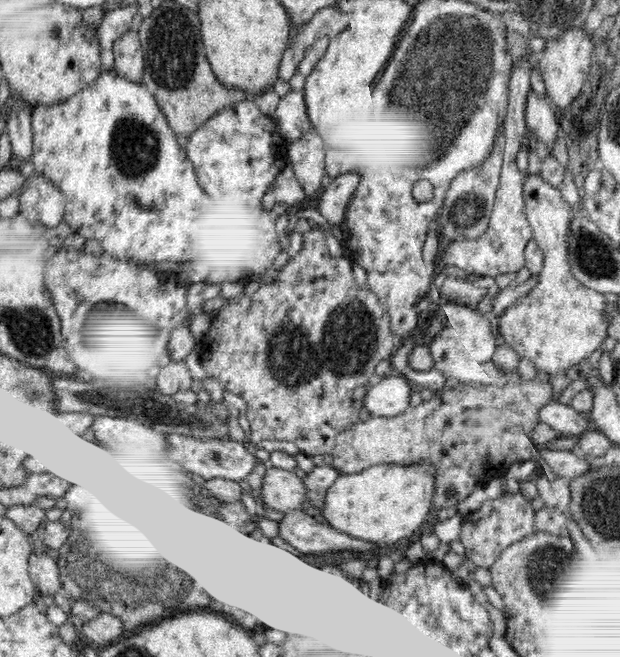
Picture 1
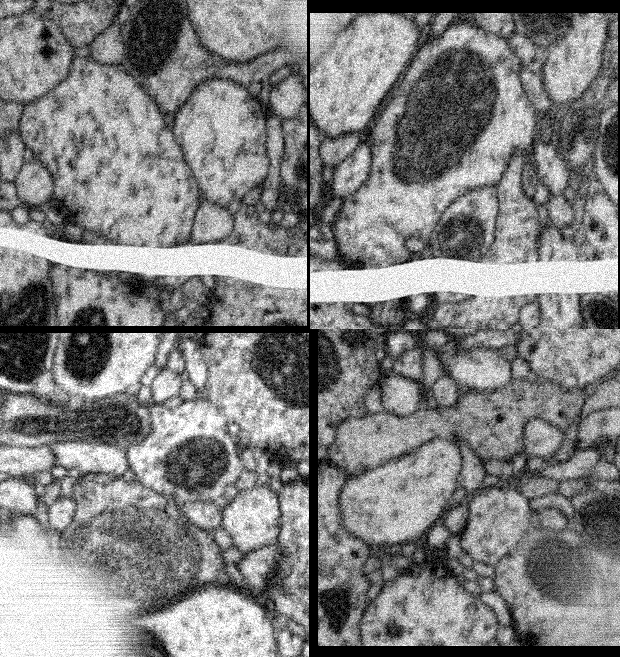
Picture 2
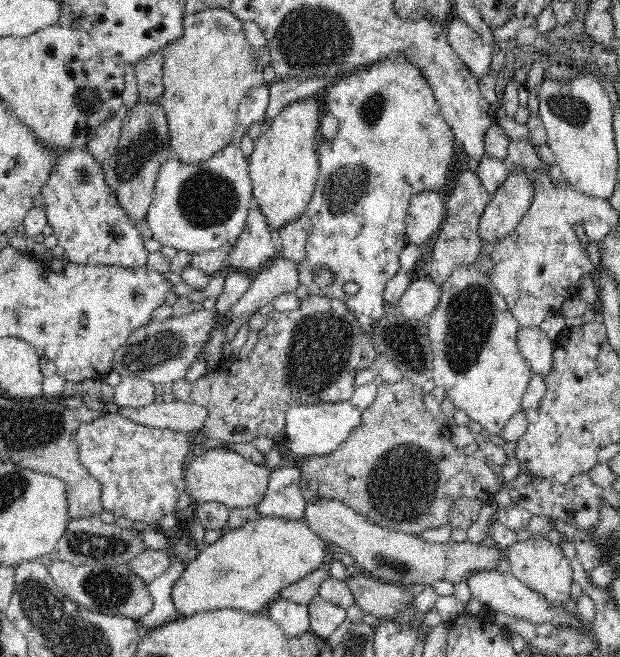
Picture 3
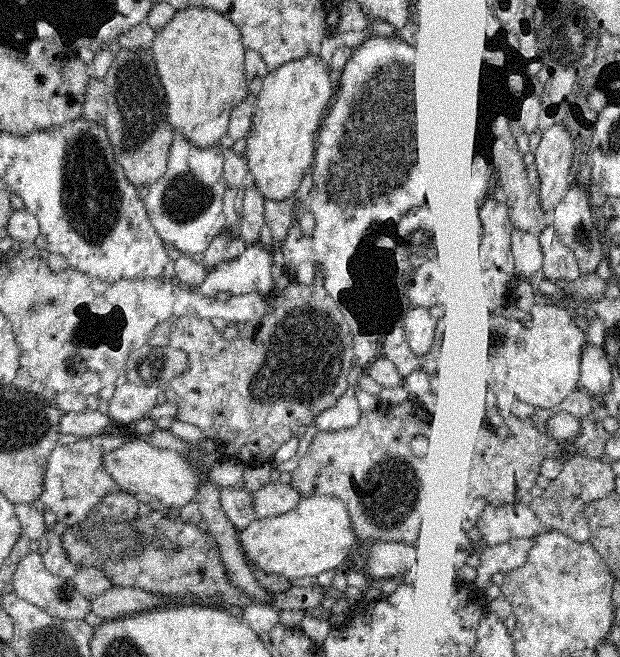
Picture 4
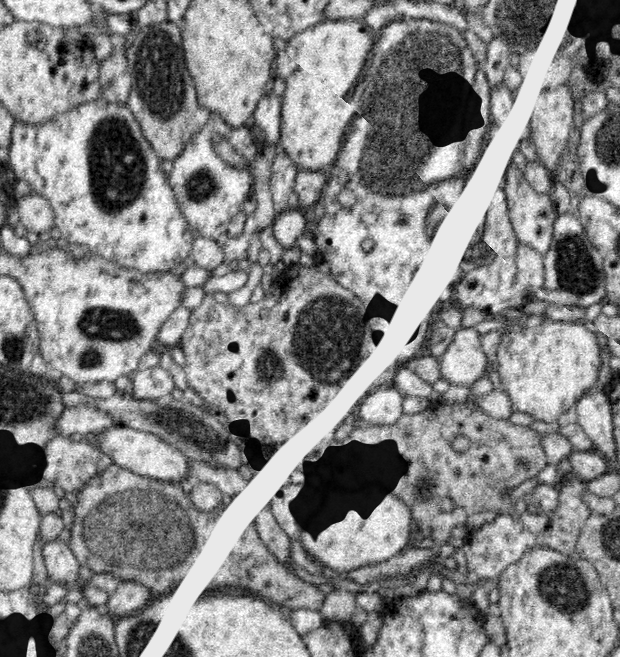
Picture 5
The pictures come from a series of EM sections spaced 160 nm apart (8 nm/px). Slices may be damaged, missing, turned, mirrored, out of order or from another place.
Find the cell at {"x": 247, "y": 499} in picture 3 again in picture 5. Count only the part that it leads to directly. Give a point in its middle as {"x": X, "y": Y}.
{"x": 144, "y": 453}

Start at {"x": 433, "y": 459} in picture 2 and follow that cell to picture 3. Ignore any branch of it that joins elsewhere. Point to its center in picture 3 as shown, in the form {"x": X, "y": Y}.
{"x": 245, "y": 570}

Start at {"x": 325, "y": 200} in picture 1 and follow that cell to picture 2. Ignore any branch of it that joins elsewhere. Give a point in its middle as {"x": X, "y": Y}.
{"x": 351, "y": 175}

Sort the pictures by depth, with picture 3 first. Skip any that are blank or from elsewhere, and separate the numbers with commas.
3, 4, 5, 1, 2

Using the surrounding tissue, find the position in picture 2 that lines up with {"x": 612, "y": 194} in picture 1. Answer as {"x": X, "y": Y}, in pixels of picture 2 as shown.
{"x": 606, "y": 212}

